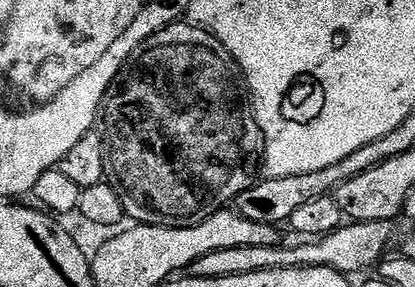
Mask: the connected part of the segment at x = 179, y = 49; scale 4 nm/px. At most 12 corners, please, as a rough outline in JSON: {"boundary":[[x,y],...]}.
{"boundary":[[159,29],[106,91],[106,184],[190,227],[262,173],[244,74]]}

